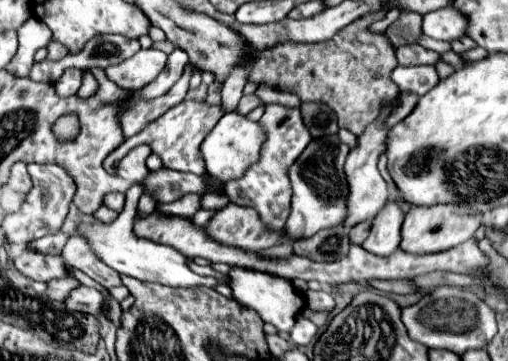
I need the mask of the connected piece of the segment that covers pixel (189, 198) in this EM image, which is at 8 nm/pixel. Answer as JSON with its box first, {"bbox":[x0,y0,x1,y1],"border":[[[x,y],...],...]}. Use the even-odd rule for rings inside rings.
{"bbox":[157,193,199,217],"border":[[[187,193],[183,197],[179,197],[177,201],[173,203],[159,203],[157,209],[163,211],[163,213],[173,213],[173,215],[181,215],[181,217],[191,217],[197,209],[197,199],[199,195],[197,193]]]}

